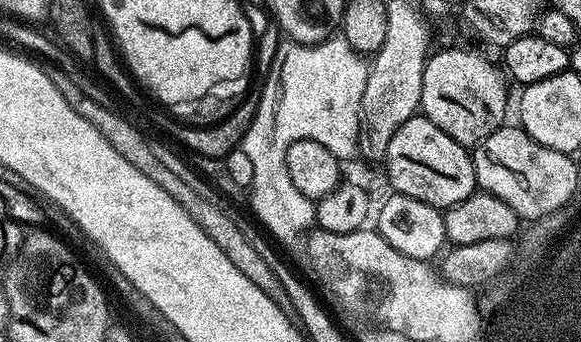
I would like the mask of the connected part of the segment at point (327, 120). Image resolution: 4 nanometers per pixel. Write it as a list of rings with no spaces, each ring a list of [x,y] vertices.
[[[332,36],[314,44],[280,41],[269,69],[259,90],[259,107],[245,132],[241,149],[253,163],[249,193],[260,224],[267,226],[266,233],[272,239],[291,242],[302,230],[314,227],[316,221],[315,202],[297,192],[293,180],[289,180],[287,149],[297,140],[308,138],[337,156],[360,153],[359,113],[369,62],[342,36]]]

